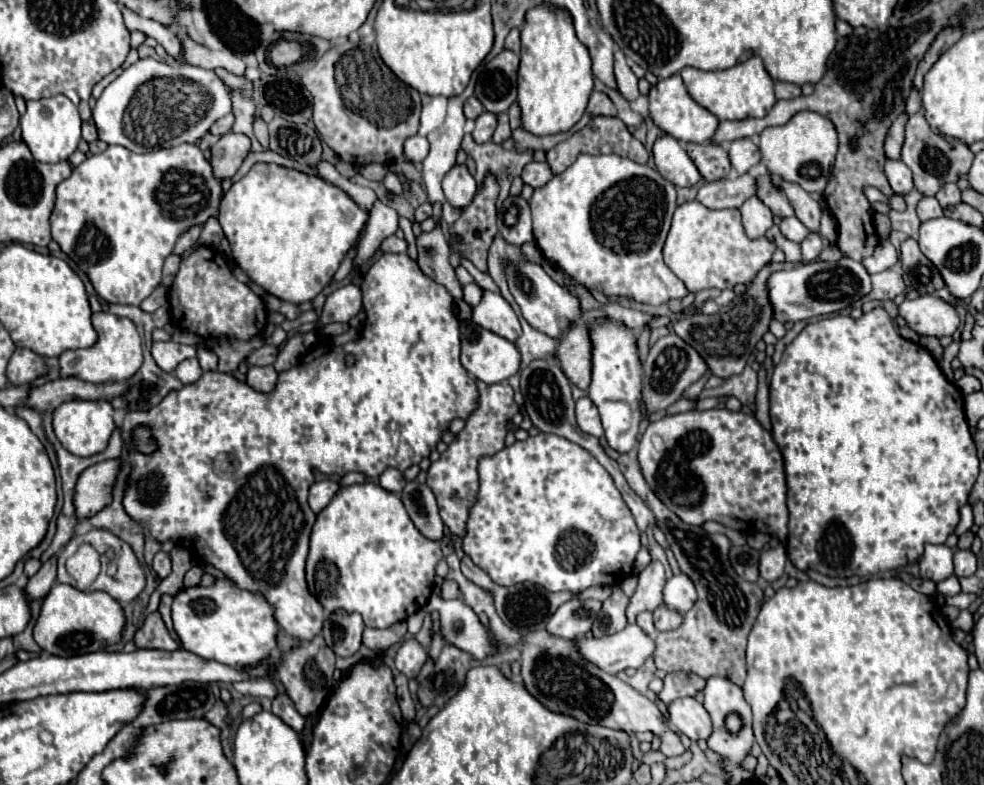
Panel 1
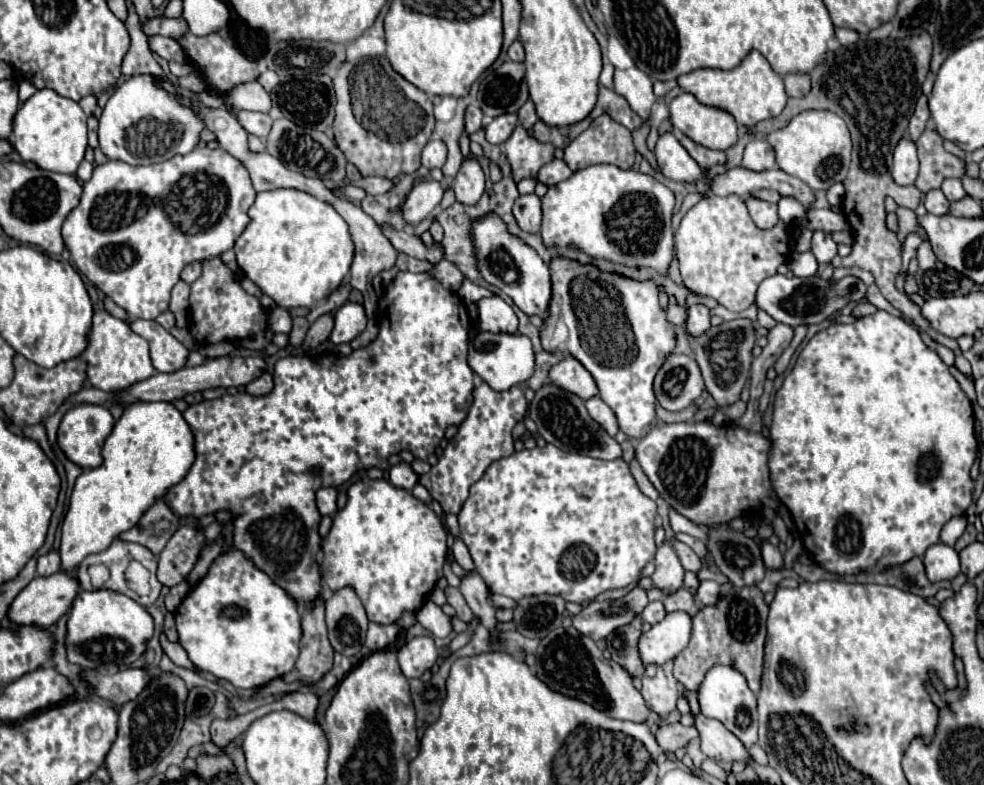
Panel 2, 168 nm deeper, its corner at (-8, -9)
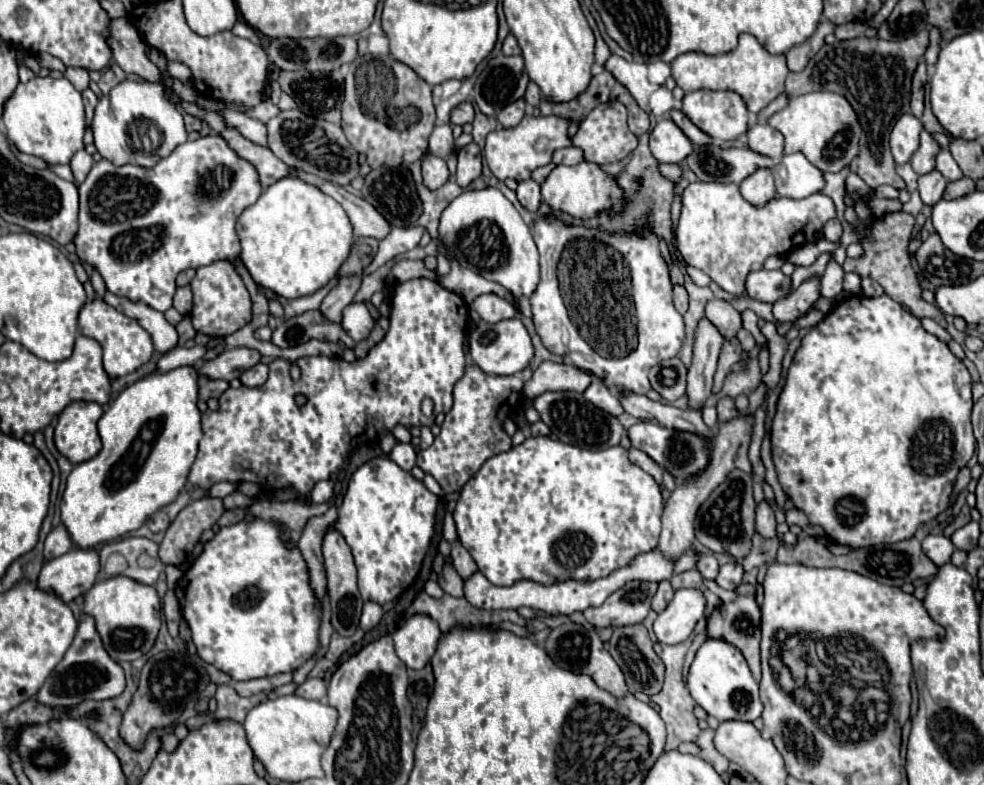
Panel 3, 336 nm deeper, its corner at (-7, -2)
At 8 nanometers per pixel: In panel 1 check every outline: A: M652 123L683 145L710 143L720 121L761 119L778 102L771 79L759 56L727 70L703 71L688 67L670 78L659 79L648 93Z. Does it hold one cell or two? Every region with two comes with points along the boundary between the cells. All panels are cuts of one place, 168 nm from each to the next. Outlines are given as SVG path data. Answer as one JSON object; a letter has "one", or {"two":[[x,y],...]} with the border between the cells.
{"A":{"two":[[680,73],[686,91],[719,121]]}}

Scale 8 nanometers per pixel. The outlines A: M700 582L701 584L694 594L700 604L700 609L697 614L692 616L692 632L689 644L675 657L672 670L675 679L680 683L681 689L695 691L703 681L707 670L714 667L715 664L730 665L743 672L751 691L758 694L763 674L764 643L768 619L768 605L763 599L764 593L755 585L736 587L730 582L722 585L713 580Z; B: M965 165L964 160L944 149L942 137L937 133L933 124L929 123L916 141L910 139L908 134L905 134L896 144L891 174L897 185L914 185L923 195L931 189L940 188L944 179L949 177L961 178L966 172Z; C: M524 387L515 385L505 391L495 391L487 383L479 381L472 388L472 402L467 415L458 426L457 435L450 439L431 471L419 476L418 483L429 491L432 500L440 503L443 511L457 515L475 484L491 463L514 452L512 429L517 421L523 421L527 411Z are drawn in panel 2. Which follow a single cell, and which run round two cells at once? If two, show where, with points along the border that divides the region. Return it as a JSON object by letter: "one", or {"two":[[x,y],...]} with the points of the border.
{"A":{"two":[[721,585],[718,599],[709,605],[700,606]]},"B":{"two":[[915,141],[919,168],[914,184]]},"C":"one"}

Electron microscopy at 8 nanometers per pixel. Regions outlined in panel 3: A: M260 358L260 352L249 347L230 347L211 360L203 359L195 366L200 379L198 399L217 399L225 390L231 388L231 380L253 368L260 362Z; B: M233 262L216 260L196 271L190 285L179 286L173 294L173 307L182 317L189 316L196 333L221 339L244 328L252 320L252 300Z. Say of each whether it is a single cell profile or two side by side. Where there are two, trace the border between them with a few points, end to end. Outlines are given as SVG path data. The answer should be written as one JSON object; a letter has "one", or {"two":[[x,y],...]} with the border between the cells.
{"A":{"two":[[200,380],[203,378],[221,378],[228,382]]},"B":{"two":[[189,285],[192,293],[192,307],[189,315]]}}

